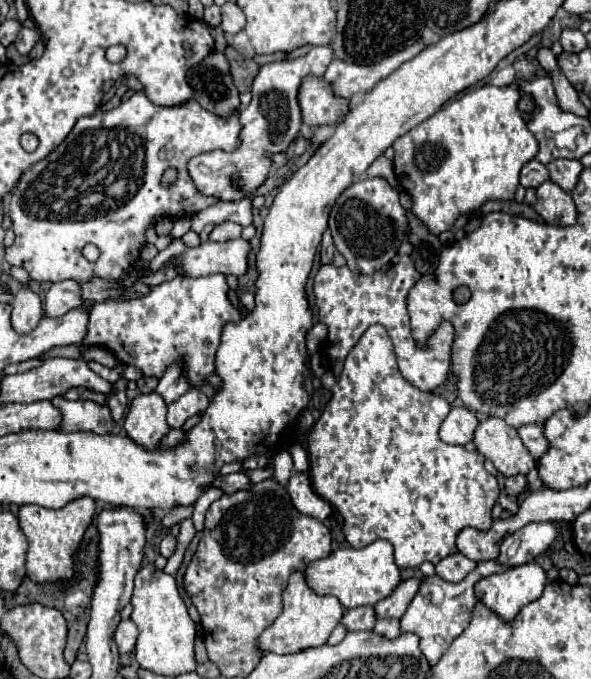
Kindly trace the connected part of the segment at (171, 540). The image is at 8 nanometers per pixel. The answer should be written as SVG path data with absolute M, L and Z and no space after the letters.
M164 535L164 539L162 539L162 543L160 543L160 555L162 557L170 557L172 553L174 553L174 549L176 549L176 537L174 535Z

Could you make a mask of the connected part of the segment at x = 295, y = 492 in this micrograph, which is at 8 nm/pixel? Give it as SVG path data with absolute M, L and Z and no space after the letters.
M294 473L288 481L288 493L290 499L294 503L294 507L310 517L316 517L320 521L324 521L330 515L330 503L326 499L322 499L310 483L308 473Z

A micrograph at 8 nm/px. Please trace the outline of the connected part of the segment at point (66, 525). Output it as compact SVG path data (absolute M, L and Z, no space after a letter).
M90 497L70 501L62 509L46 509L40 505L20 507L18 519L24 535L28 537L28 577L34 583L70 581L74 577L74 553L78 551L82 537L96 515L96 503Z

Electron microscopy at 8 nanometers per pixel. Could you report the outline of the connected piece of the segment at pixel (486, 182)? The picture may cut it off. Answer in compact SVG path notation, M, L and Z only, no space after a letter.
M478 87L464 97L448 103L436 115L396 139L394 173L398 183L412 199L412 213L428 227L430 233L440 235L448 231L460 215L472 215L490 199L514 199L520 169L536 157L538 141L528 131L522 113L518 111L520 93L516 87Z

